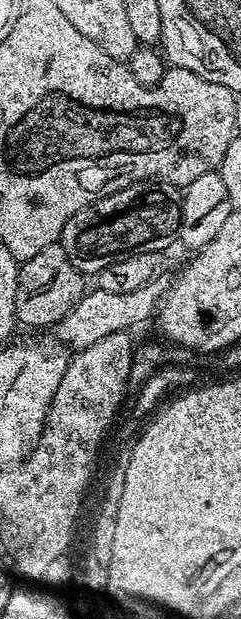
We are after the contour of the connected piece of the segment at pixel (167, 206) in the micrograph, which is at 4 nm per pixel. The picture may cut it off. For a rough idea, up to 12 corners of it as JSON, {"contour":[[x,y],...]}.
{"contour":[[131,184],[78,210],[58,242],[94,274],[163,253],[180,230],[175,187]]}

